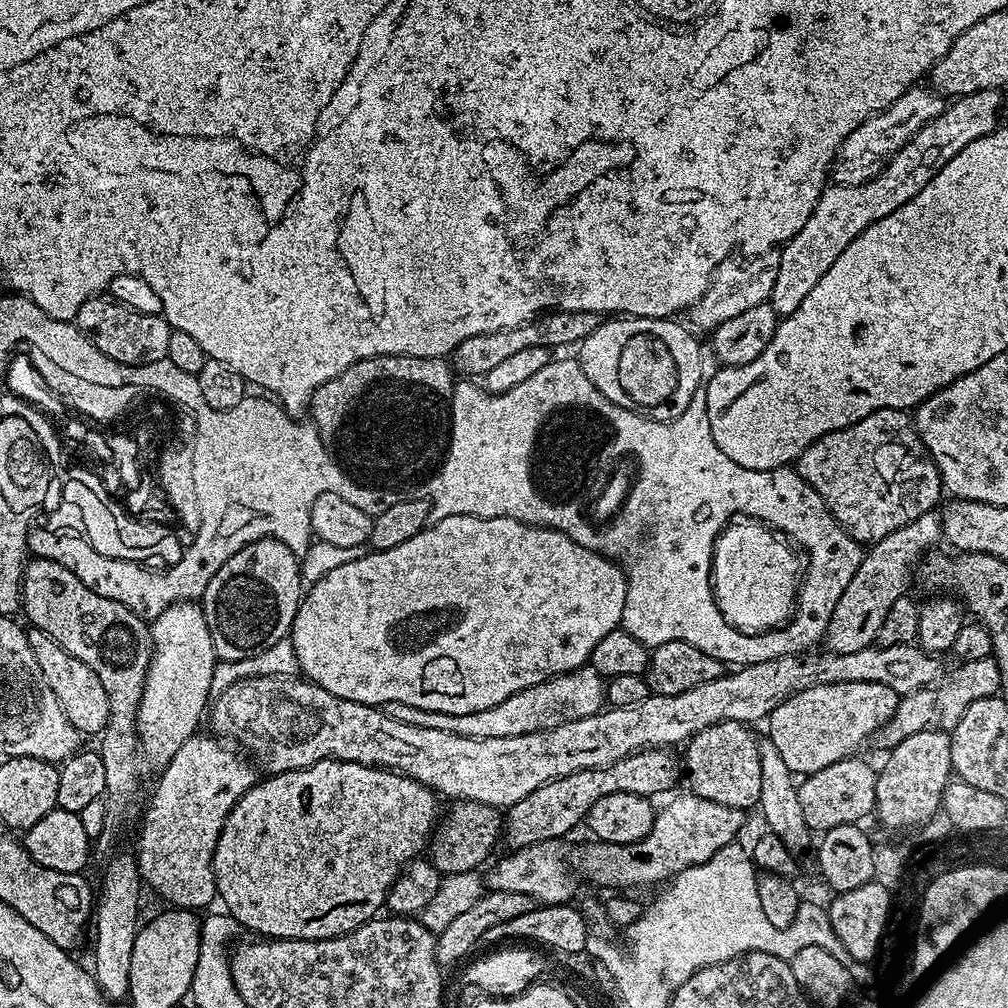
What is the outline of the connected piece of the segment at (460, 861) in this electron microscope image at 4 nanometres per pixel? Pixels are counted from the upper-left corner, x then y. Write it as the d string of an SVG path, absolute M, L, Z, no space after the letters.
M456 800L449 810L448 817L437 823L426 849L427 859L442 874L470 872L479 869L480 863L487 858L502 836L502 812L482 802Z

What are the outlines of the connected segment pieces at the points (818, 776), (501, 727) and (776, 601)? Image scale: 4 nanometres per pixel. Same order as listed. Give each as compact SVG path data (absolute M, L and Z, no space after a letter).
M853 754L847 760L839 760L830 766L826 766L817 772L809 772L799 781L796 788L798 806L802 806L802 818L810 830L823 830L842 826L843 824L855 824L863 821L863 816L871 817L876 807L876 774L877 769L871 768L864 760L859 760L859 755Z
M585 666L543 680L540 684L530 686L506 698L506 702L498 702L498 706L490 706L474 714L442 714L430 710L418 710L418 706L406 706L406 702L390 702L383 705L382 710L390 718L398 722L406 722L410 726L426 726L430 730L450 730L450 734L462 734L474 738L514 738L514 734L541 732L601 711L606 704L605 683L605 677L597 674L592 667Z
M729 527L717 536L719 550L713 551L712 563L728 564L728 588L713 587L712 596L721 614L728 612L728 620L736 620L744 628L764 628L764 624L776 624L788 612L788 600L792 600L797 588L797 567L794 552L773 529L752 527L756 528Z

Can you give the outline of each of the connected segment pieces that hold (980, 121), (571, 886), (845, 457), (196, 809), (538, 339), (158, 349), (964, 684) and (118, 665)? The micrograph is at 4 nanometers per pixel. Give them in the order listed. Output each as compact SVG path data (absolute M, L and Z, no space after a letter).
M991 88L955 97L944 107L942 114L938 114L938 118L926 122L926 126L922 126L922 130L918 130L918 134L914 134L914 138L910 138L898 154L894 154L892 161L873 180L857 188L843 188L840 184L825 187L814 206L814 214L806 218L806 226L802 226L802 230L798 230L798 234L794 234L794 238L779 249L778 278L774 278L774 290L770 297L777 317L783 318L798 310L802 298L814 290L818 278L834 266L834 258L838 258L838 254L842 254L842 250L846 250L846 246L854 242L866 226L878 222L878 218L894 214L898 206L910 202L914 194L921 192L926 182L930 182L930 178L934 178L934 174L938 174L938 170L942 170L942 166L946 166L958 150L966 150L970 142L995 131L1000 122L1001 96L999 89Z
M685 794L685 796L676 796L664 809L657 811L652 817L652 828L649 829L647 833L640 840L634 841L632 844L605 844L603 842L591 842L592 844L576 844L571 848L570 845L564 844L563 839L559 840L547 840L541 844L535 844L534 846L526 846L525 848L518 848L512 851L509 851L507 854L509 856L504 856L496 864L496 869L493 870L489 876L486 876L486 884L489 889L493 892L501 892L502 890L510 890L511 892L517 892L518 894L526 894L534 902L539 902L541 905L546 904L567 904L573 898L572 895L576 892L576 872L580 876L585 876L588 880L593 880L596 884L654 884L658 880L664 880L660 882L671 881L673 876L677 876L682 870L689 868L691 864L701 864L709 860L712 855L715 854L722 846L733 843L737 839L736 836L740 832L740 827L744 824L745 813L739 808L727 808L722 806L718 802L710 802L706 798L698 798L697 796L691 794Z
M898 408L871 412L866 418L842 430L827 432L796 459L794 467L797 474L823 498L836 523L864 546L875 544L877 540L886 538L886 534L906 526L914 518L933 511L937 507L940 492L942 493L940 472L928 455L928 447L916 432L913 417Z
M197 734L182 742L178 754L159 773L160 781L140 824L140 852L135 858L141 881L174 908L201 910L217 899L212 869L214 846L218 846L230 810L258 783L251 759L239 760L235 747L207 735Z
M552 310L543 313L530 323L520 327L512 327L510 330L495 331L494 334L474 335L457 346L450 356L453 369L460 375L466 374L468 378L482 378L503 359L518 354L521 350L530 349L533 346L554 350L556 346L577 345L590 336L604 324L605 315L596 311L562 311Z
M101 294L87 300L78 310L74 321L80 333L106 358L123 364L149 364L165 359L173 327L163 315L147 316L144 312L131 312L124 304L115 304Z
M986 656L978 658L978 662L960 662L955 666L957 668L953 670L949 680L941 679L935 684L928 684L913 692L903 693L899 697L892 716L881 725L874 736L874 740L877 740L884 750L891 750L902 738L908 738L910 734L916 734L922 730L952 729L958 722L958 718L966 714L966 706L970 706L970 702L976 702L978 698L993 696L999 691L1000 671L995 657Z
M29 559L25 566L22 581L22 612L28 615L31 627L38 632L45 632L62 650L74 654L78 662L86 662L94 674L98 674L98 682L102 682L102 690L110 698L110 718L103 732L99 733L98 751L102 758L102 766L106 766L106 803L113 813L120 812L132 800L136 787L140 784L140 764L142 756L138 751L140 739L136 737L136 715L142 698L142 690L146 682L148 667L152 661L152 634L149 625L138 614L134 614L122 602L110 602L110 598L102 598L94 594L66 566L58 566L58 562Z

